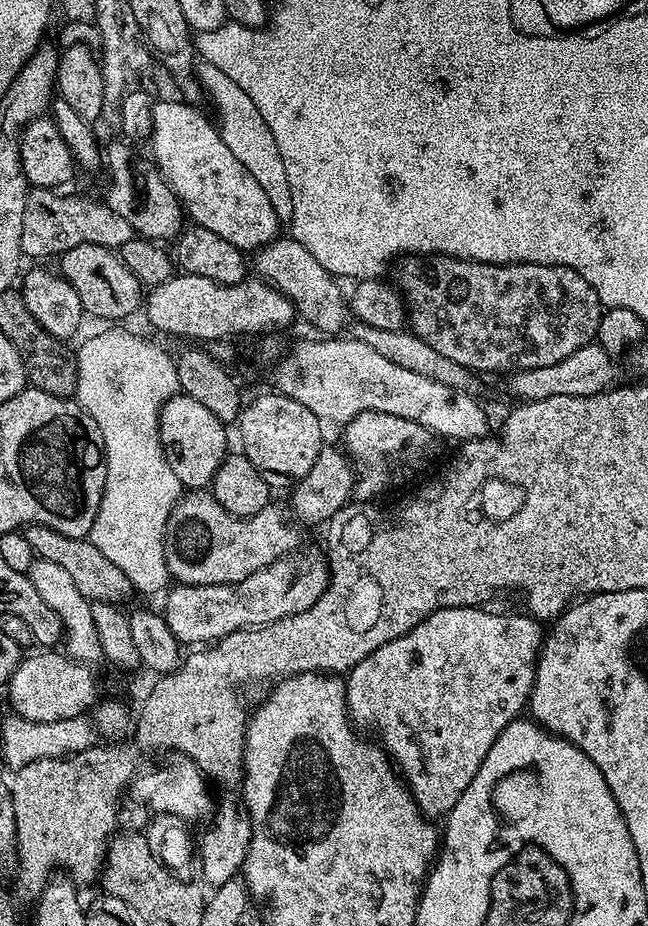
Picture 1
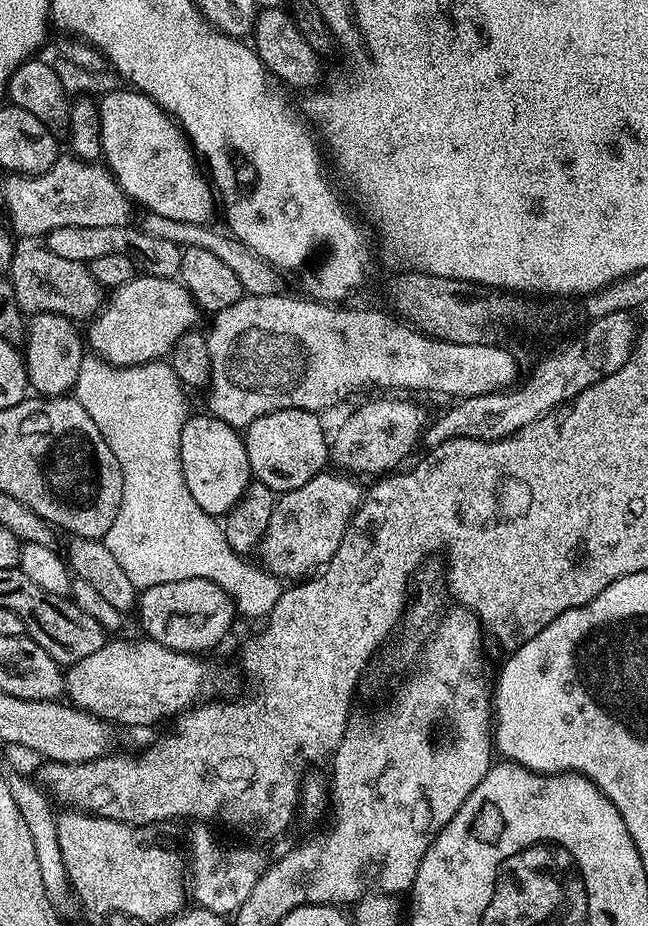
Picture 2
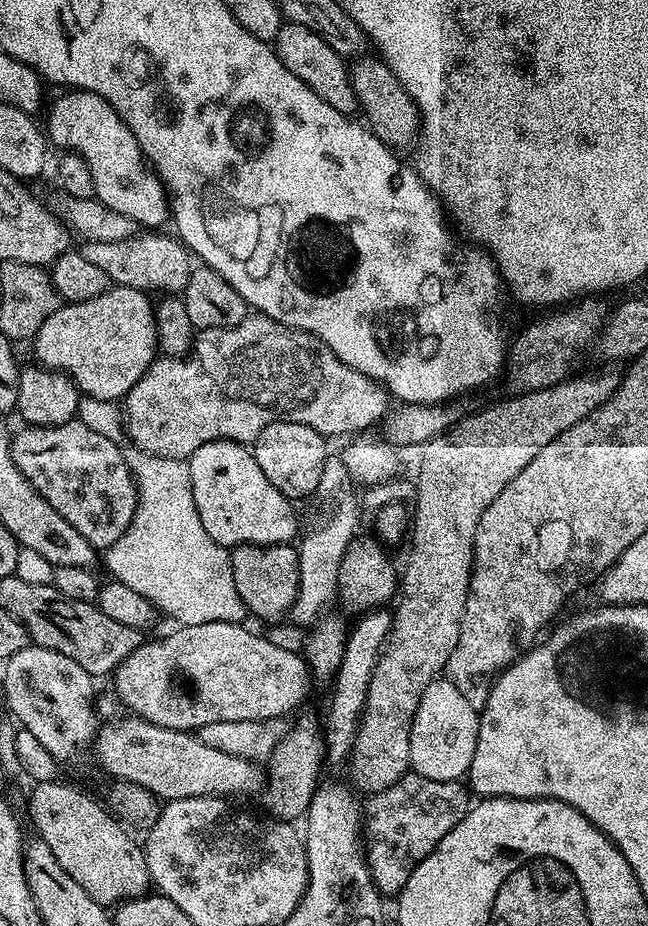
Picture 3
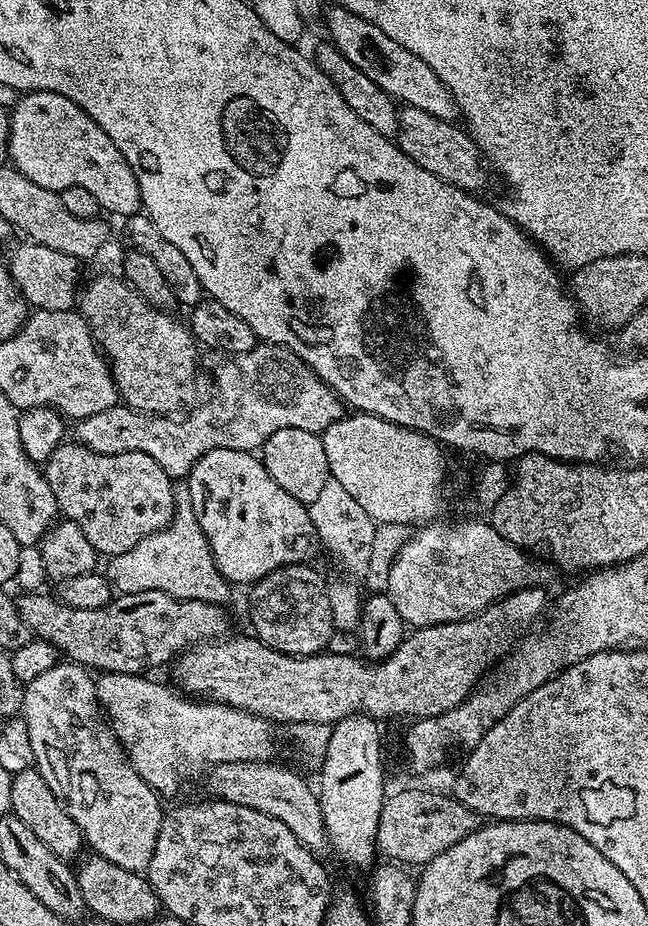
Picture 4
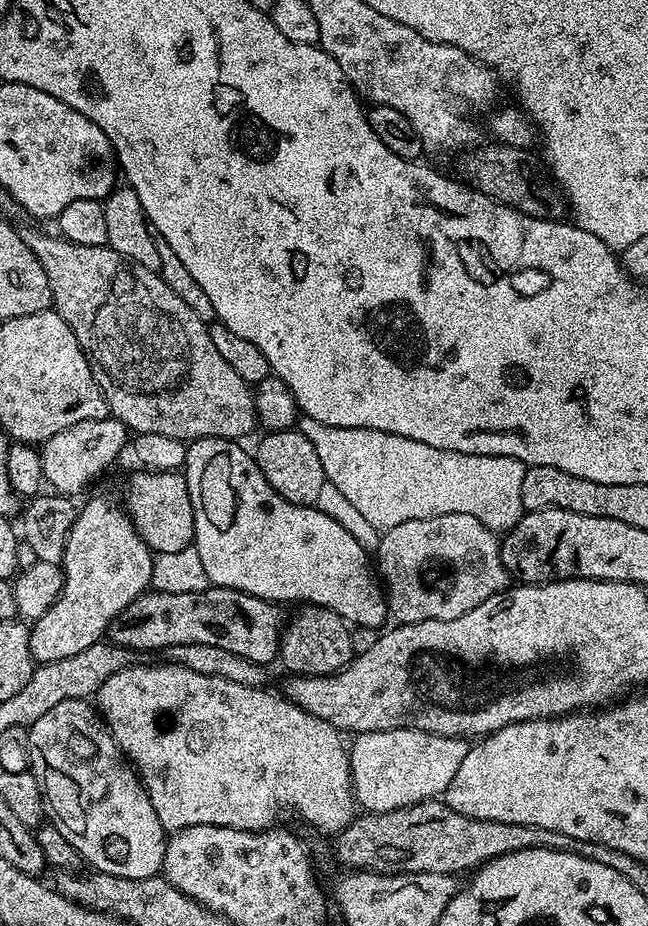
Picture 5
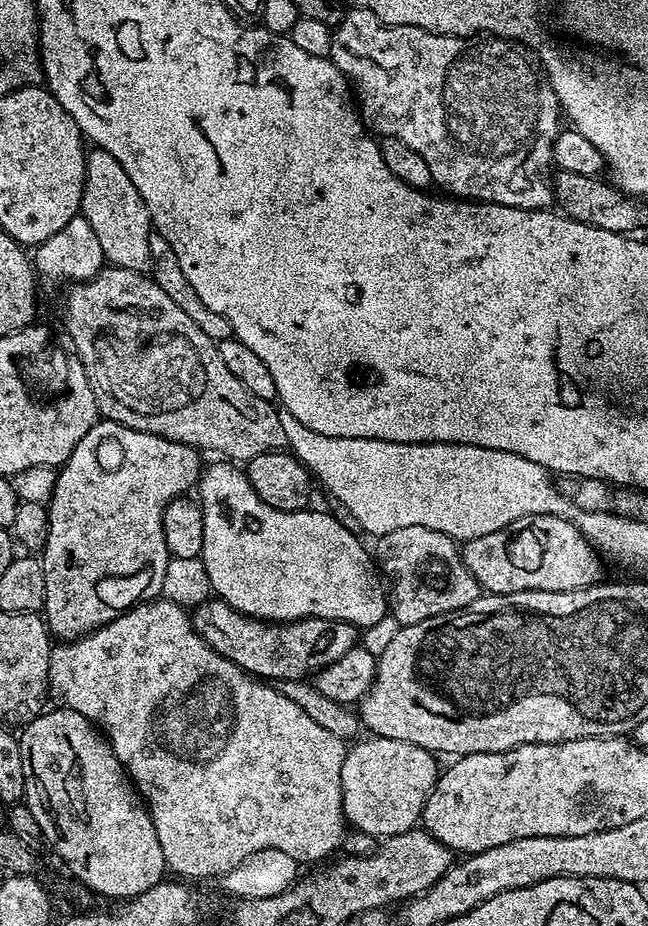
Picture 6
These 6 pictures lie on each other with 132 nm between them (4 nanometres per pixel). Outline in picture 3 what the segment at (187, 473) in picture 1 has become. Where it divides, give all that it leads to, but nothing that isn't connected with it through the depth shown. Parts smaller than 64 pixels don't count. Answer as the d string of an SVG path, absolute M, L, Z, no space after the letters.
M233 440L206 442L204 446L198 446L198 450L194 450L187 462L194 506L198 506L198 518L202 518L202 526L206 526L206 534L210 534L214 542L231 550L240 544L286 544L297 539L297 505L284 496L278 486L274 486L274 482L266 478L266 474L262 474L262 466L258 466L251 447L235 444Z

